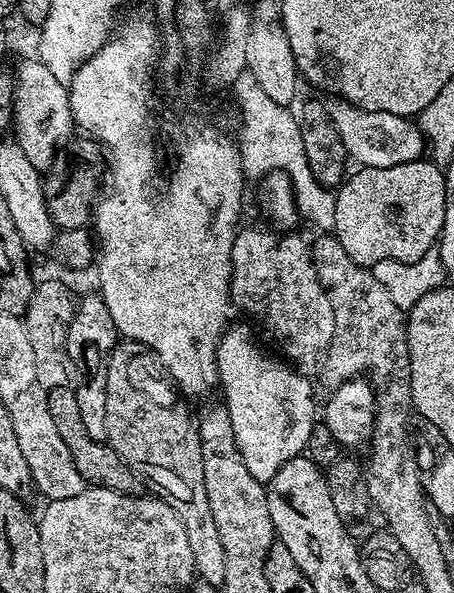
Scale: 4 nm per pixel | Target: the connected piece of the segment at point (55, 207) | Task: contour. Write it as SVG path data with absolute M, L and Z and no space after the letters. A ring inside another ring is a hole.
M92 137L81 138L85 139L74 138L64 144L63 150L54 158L52 167L48 168L43 179L45 204L53 218L54 228L61 231L90 226L107 174L107 155L102 144Z

